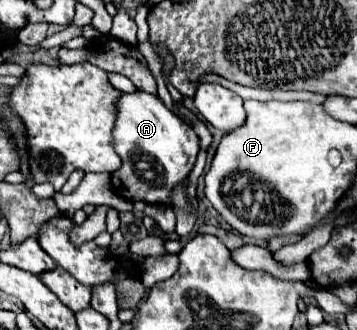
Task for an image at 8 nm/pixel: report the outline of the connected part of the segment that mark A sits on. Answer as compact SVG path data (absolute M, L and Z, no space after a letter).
M144 90L130 94L120 92L116 102L112 146L122 158L122 166L110 174L114 192L126 200L142 200L150 204L168 204L170 190L192 170L200 150L196 132L168 110L158 94L148 94Z

